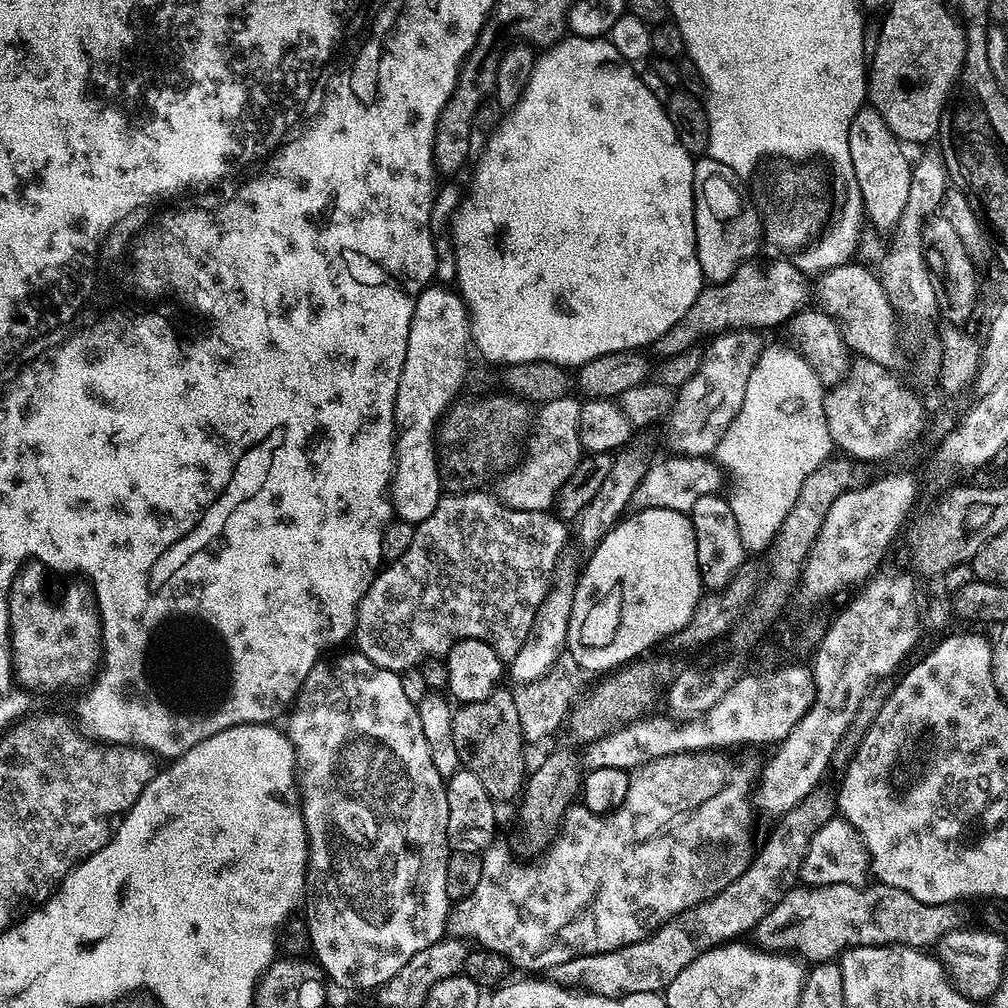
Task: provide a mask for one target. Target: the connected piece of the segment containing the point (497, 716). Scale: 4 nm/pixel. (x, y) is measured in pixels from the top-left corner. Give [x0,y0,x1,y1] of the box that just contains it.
[452,690,526,802]

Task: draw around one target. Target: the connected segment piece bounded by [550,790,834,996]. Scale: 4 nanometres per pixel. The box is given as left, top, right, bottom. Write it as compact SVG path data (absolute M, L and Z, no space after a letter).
M823 790L808 796L801 804L794 806L789 812L779 817L777 824L780 825L769 834L768 841L760 848L760 853L749 859L747 870L734 882L726 885L718 894L682 910L677 916L671 916L656 931L630 946L622 946L613 952L599 952L589 956L570 958L570 962L562 962L558 966L554 966L550 970L551 979L560 984L581 986L589 992L597 992L599 996L625 996L626 994L646 994L647 992L663 993L670 986L670 982L674 982L674 978L678 978L678 974L682 974L682 970L694 958L698 958L704 953L707 948L716 948L719 944L727 944L737 938L747 937L744 936L747 932L751 933L760 925L762 918L766 918L766 914L770 914L772 907L784 897L786 889L793 883L791 880L794 880L794 873L797 871L800 857L804 855L808 839L827 820L833 819L833 816L833 797L831 800Z

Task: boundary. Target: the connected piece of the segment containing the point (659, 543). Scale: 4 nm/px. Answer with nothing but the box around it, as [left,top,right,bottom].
[566,508,702,674]

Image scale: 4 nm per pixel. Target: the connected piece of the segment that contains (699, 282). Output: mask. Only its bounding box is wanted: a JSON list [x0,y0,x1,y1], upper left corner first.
[450,35,706,370]

